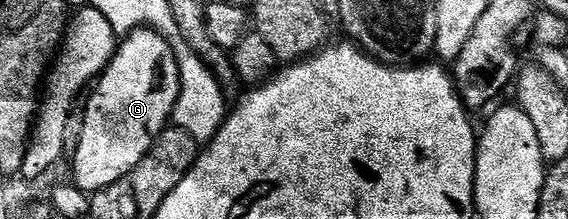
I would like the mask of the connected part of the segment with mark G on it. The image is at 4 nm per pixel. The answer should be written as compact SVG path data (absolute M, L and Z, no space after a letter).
M137 28L119 41L112 61L104 69L95 88L96 93L88 100L88 113L84 116L84 129L80 132L76 153L72 156L71 179L77 188L89 194L123 180L152 149L156 137L169 127L172 111L180 97L180 67L176 61L176 51L160 33L151 28Z

